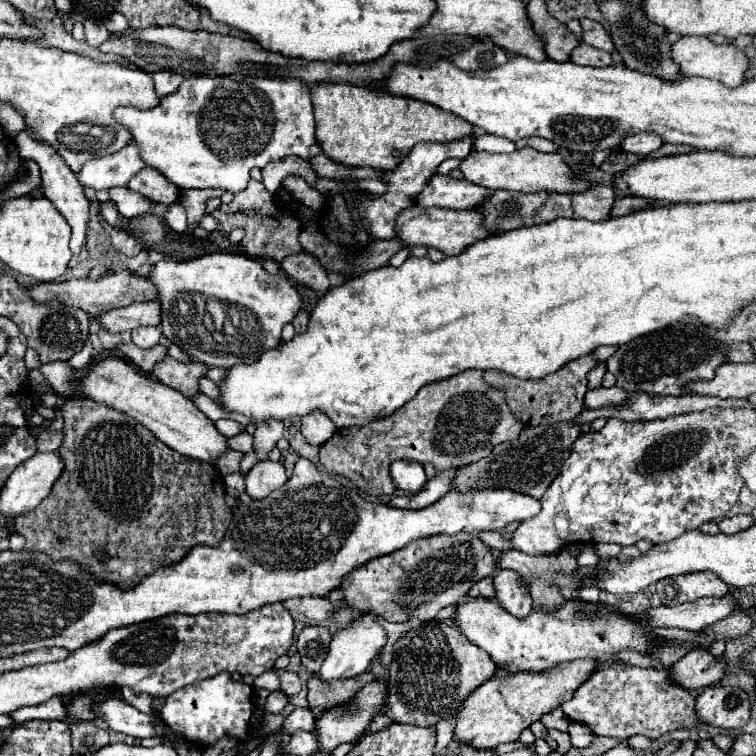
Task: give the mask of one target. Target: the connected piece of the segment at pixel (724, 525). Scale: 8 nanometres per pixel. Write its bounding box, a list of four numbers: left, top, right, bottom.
[719,515,755,535]

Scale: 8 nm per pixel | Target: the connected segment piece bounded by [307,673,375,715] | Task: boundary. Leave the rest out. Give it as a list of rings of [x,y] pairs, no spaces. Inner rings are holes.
[[[363,673],[353,679],[341,679],[331,683],[323,683],[313,677],[309,681],[309,705],[311,709],[317,709],[317,715],[321,715],[325,709],[333,709],[333,705],[345,705],[345,701],[351,701],[357,695],[357,689],[361,689],[361,685],[367,685],[373,679],[373,673]]]

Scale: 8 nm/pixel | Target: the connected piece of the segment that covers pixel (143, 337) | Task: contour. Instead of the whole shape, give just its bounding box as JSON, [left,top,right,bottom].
[131,325,161,349]

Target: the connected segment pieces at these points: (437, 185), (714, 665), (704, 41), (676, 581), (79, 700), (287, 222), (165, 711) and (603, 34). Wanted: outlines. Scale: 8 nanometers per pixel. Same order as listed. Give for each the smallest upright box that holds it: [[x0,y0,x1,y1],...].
[[417,175,491,209],[671,647,727,691],[671,37,749,87],[657,571,729,605],[67,695,93,721],[213,179,303,263],[161,673,253,749],[581,19,613,53]]

